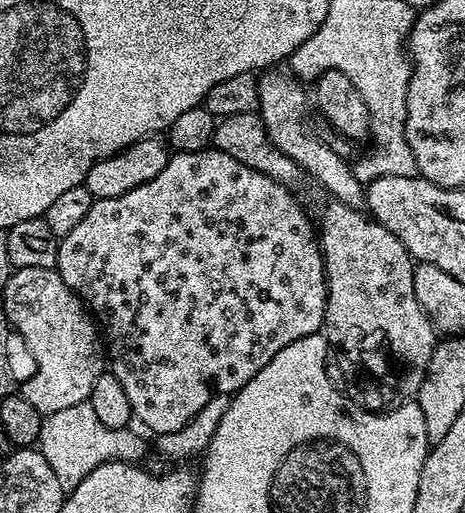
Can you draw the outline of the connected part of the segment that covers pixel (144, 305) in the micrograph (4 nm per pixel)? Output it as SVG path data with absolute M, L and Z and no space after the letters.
M210 146L202 152L170 155L167 166L163 166L163 171L155 174L151 182L143 182L143 186L135 186L135 190L127 190L127 194L119 198L94 200L79 226L75 226L71 234L60 237L55 270L95 317L107 345L108 371L113 372L123 385L138 425L146 424L153 434L162 436L183 430L183 426L187 426L187 422L191 422L191 418L195 418L195 414L199 414L213 396L232 397L244 384L251 382L251 378L255 378L255 374L259 374L259 370L263 370L263 366L267 366L267 362L271 362L283 346L291 346L291 342L307 338L307 334L322 331L327 286L319 232L314 221L313 224L309 221L304 206L293 196L296 195L290 189L267 178L267 174L259 174L259 170L251 170L251 166L235 162L231 154L223 154Z

